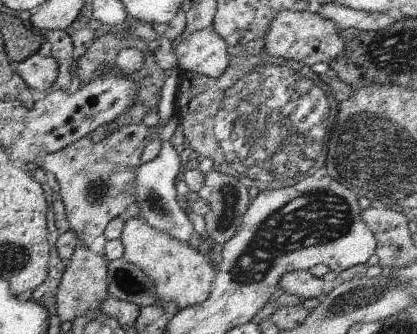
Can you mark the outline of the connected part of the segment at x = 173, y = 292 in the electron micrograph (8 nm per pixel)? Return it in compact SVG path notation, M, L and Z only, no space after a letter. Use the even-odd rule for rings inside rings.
M127 216L121 242L124 246L124 260L134 262L152 282L156 288L158 305L164 309L168 304L176 304L176 308L184 310L194 304L202 304L212 290L217 271L212 268L208 258L191 247L187 242L178 240L166 232L160 232L148 226L142 216Z

